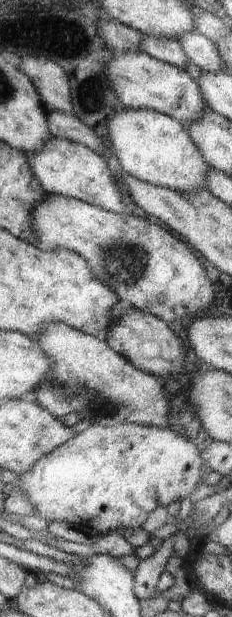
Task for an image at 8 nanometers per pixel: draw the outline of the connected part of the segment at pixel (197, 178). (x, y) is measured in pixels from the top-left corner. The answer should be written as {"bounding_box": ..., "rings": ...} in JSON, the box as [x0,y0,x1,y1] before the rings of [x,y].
{"bounding_box":[103,108,210,192],"rings":[[[122,108],[120,111],[114,112],[112,117],[107,115],[103,117],[107,119],[104,124],[104,131],[106,131],[110,141],[109,147],[112,150],[112,157],[118,161],[118,165],[121,167],[120,171],[126,172],[140,181],[179,192],[205,188],[203,173],[206,168],[210,167],[197,152],[195,145],[187,136],[185,127],[180,122],[148,108]]]}

